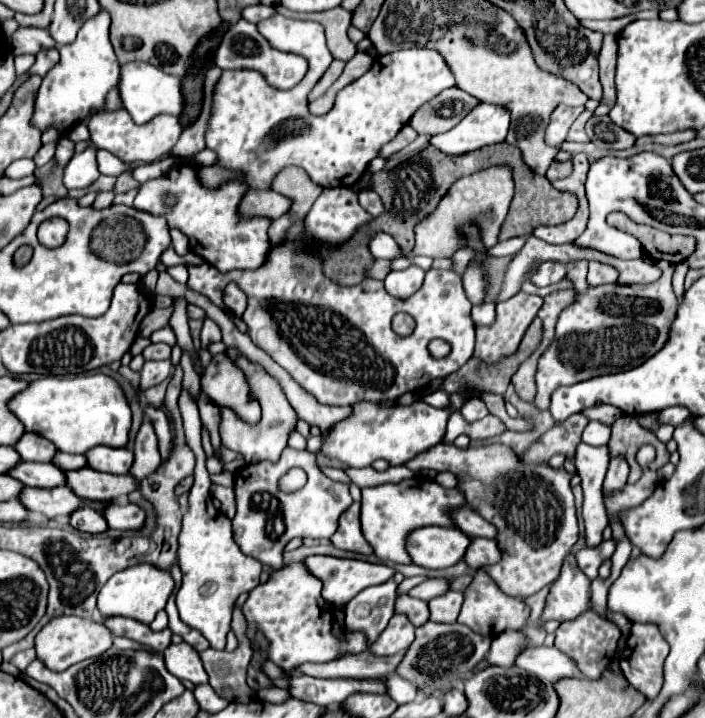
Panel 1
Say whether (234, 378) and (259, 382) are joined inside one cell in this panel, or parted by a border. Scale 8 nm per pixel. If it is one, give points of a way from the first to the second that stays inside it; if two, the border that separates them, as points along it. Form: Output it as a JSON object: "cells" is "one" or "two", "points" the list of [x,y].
{"cells":"two","points":[[257,422],[261,417],[260,404],[250,399],[250,388],[248,383],[246,383],[244,373],[234,365],[233,360]]}

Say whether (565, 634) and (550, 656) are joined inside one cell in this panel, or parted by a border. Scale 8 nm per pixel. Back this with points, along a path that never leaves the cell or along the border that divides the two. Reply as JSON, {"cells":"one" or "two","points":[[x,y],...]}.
{"cells":"two","points":[[551,644],[556,646],[556,649],[559,649],[562,653],[568,655],[569,658],[572,658],[577,668],[585,675],[585,678]]}

